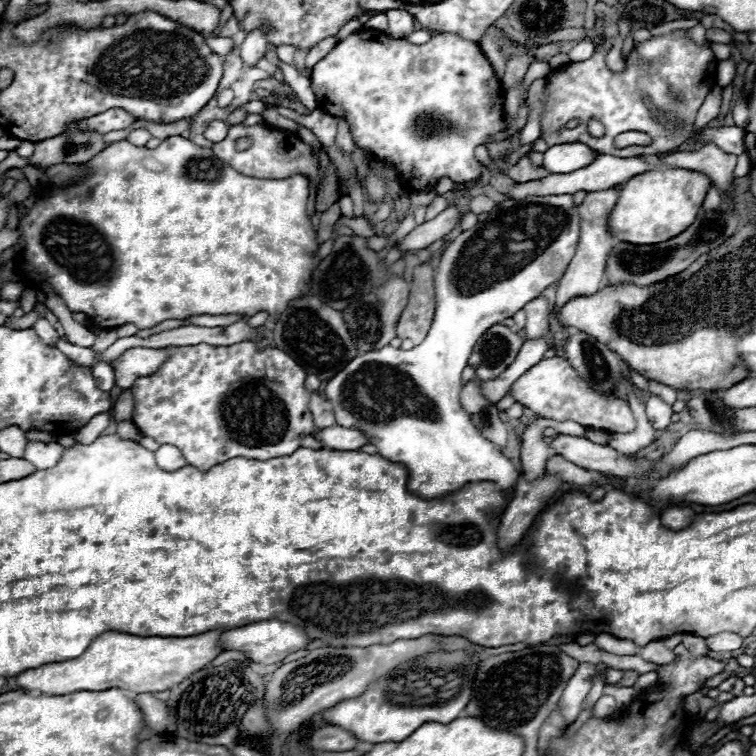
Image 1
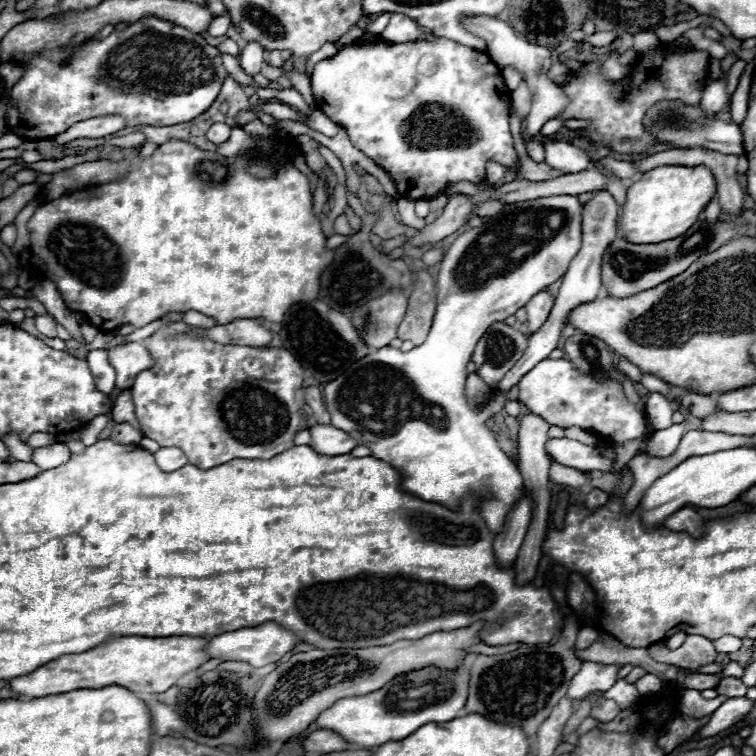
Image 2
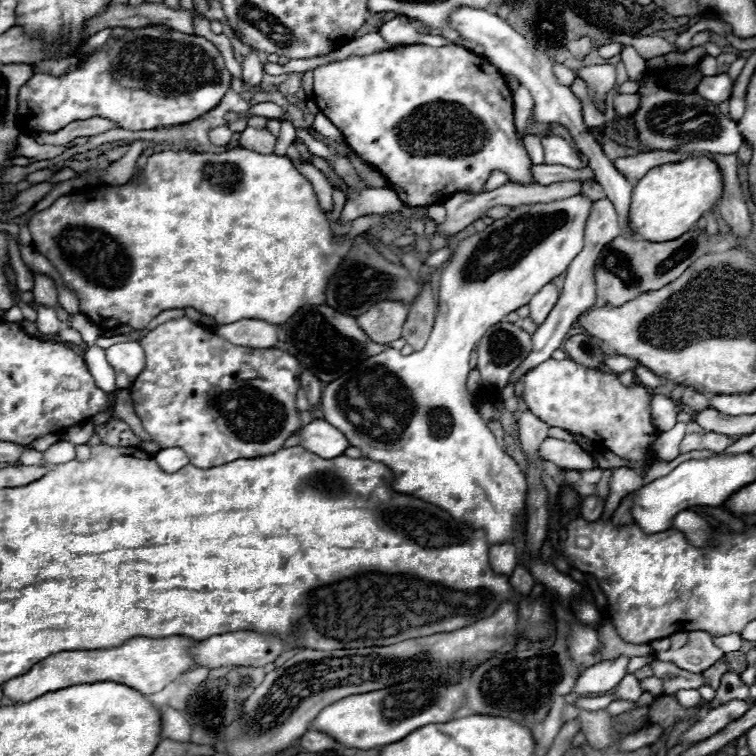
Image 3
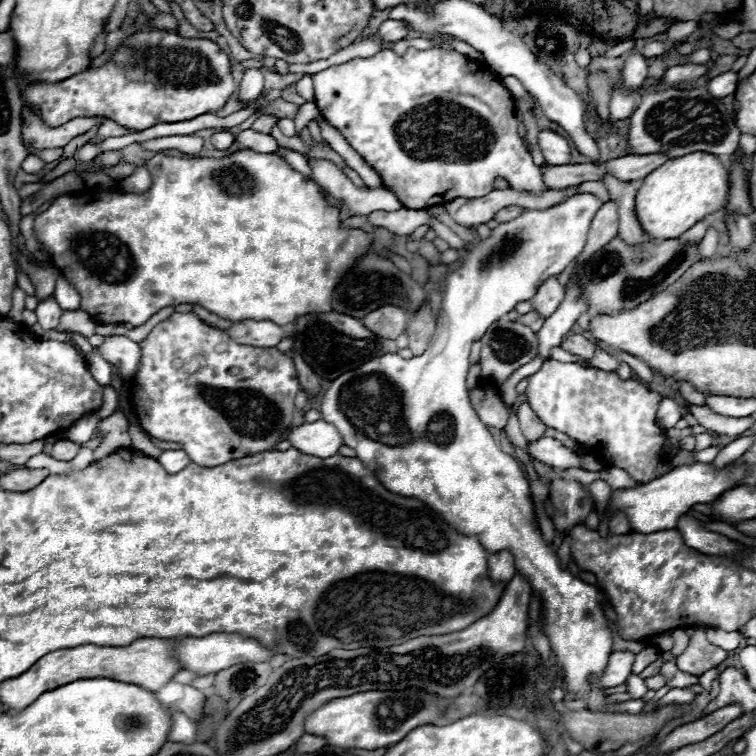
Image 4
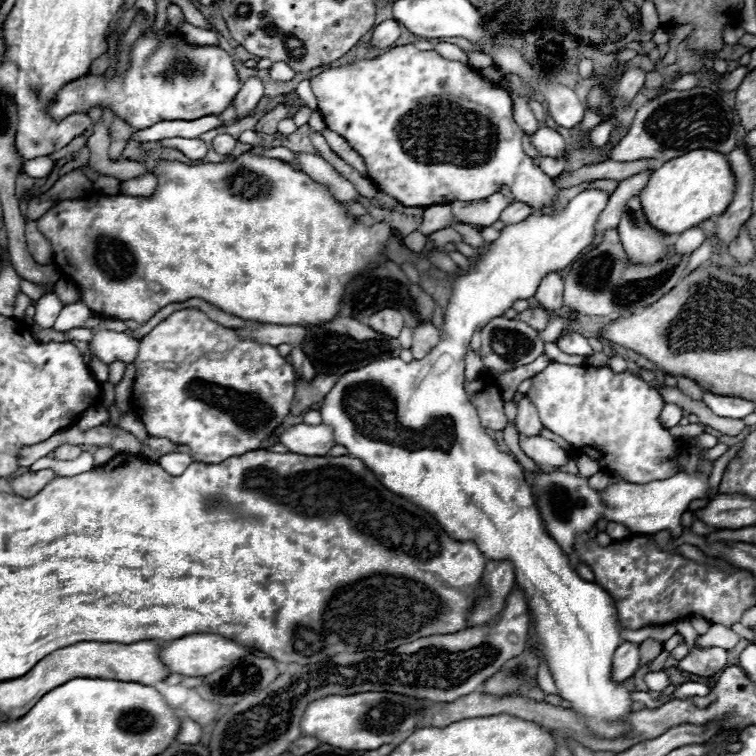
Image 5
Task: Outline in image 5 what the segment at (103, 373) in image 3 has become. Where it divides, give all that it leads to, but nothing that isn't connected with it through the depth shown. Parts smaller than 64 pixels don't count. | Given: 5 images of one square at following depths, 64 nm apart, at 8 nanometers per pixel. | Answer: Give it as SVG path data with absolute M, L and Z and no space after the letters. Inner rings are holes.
M98 358L90 360L90 370L92 370L92 374L94 374L94 378L98 382L106 382L108 380L108 366L104 362L100 362Z

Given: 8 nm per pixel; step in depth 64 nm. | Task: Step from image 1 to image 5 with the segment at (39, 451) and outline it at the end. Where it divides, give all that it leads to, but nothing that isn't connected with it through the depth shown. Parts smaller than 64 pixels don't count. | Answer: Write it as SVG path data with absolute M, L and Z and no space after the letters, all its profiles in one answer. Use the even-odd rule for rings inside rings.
M60 446L60 450L56 450L56 454L52 454L52 458L56 460L74 460L82 454L80 446Z

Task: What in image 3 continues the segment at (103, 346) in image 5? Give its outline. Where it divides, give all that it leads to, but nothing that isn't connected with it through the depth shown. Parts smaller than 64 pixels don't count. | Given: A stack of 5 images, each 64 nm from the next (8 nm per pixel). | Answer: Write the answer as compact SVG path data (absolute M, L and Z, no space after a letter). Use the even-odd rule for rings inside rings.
M118 342L106 348L106 358L116 370L116 388L128 388L136 374L144 370L144 352L140 342Z

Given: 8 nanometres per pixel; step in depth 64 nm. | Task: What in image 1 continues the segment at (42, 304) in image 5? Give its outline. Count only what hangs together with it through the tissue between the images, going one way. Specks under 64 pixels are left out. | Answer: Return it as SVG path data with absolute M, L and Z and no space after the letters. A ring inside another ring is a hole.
M38 318L36 324L34 324L34 330L36 330L38 336L42 338L42 342L46 342L48 346L54 346L54 344L56 344L58 334L56 334L56 330L52 328L52 324L50 324L46 318Z

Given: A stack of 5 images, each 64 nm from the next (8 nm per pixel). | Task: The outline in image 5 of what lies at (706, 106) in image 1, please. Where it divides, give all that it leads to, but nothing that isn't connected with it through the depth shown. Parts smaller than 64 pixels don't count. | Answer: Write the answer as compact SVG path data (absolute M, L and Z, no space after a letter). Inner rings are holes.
M738 66L734 72L730 72L728 76L724 76L722 80L718 80L718 88L720 90L728 90L728 92L736 90L746 74L748 74L748 68L746 66Z

